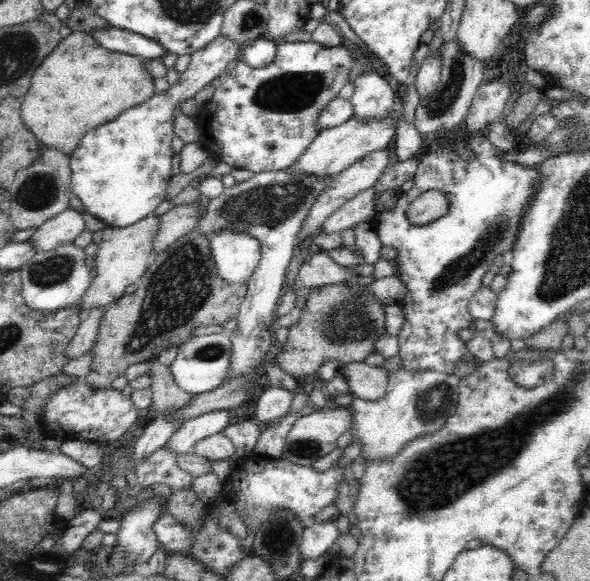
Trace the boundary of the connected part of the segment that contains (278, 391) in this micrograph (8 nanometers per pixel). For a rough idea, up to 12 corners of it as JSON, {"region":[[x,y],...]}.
{"region":[[265,385],[256,399],[256,423],[287,415],[297,390]]}

